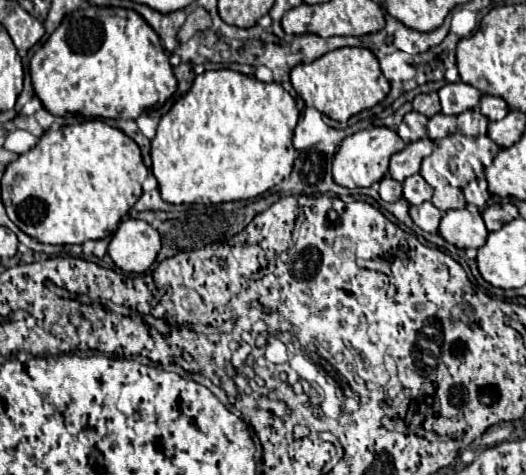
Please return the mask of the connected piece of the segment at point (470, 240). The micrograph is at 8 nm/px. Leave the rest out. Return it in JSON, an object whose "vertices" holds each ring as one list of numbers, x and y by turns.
{"vertices":[[447,210,439,224,439,234,453,246,465,248,481,248,487,240,487,228,479,212,463,210]]}

